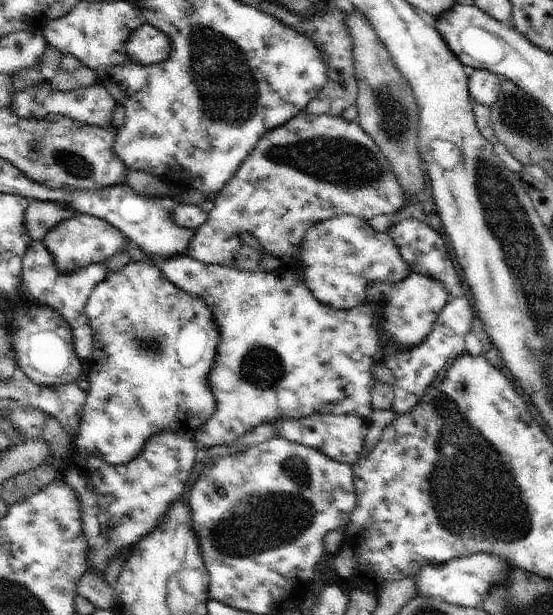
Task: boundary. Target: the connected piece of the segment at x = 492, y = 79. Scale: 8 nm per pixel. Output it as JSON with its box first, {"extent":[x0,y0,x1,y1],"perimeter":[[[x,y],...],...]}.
{"extent":[468,69,506,107],"perimeter":[[[477,69],[469,77],[468,91],[471,99],[480,105],[491,107],[500,97],[506,78],[488,69]]]}

